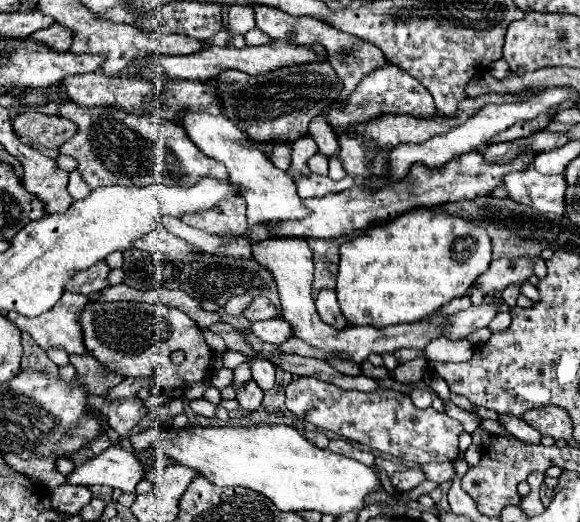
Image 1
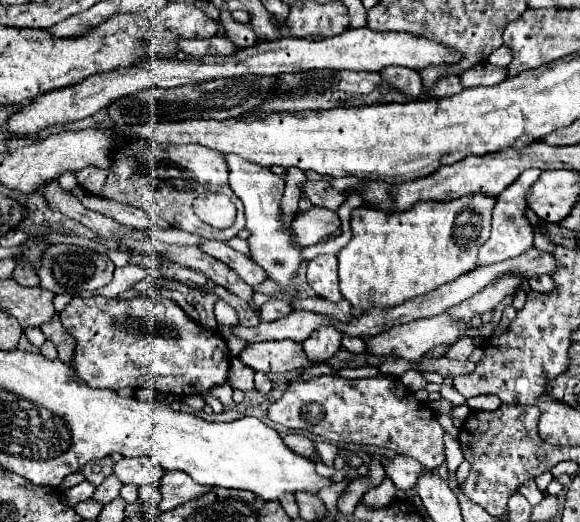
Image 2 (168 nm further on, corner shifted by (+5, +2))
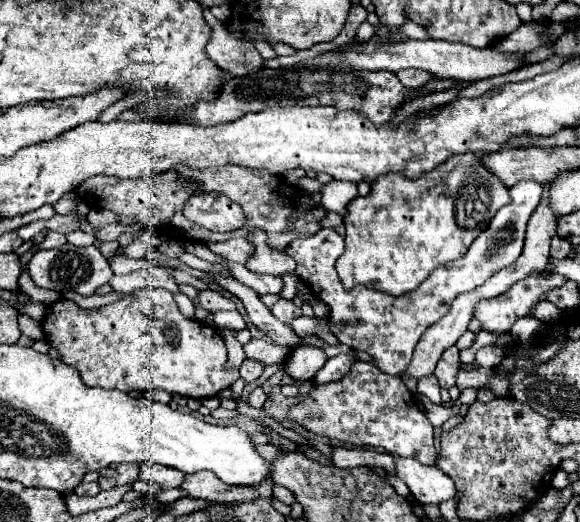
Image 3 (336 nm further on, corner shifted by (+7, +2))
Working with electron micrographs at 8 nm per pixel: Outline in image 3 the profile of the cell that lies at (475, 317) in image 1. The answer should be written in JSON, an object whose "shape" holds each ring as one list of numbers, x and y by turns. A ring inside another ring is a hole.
{"shape":[[334,356,334,358,328,358,326,364,316,372,316,376,312,378,314,384,330,384,330,382,336,382,336,380,342,380,350,366,354,364,356,360,352,356]]}

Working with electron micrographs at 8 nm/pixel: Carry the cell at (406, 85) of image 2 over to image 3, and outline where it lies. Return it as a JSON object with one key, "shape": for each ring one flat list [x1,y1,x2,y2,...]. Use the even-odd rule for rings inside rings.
{"shape":[[402,70,396,76,406,88,422,88,426,82,434,78,430,72,424,72,424,70]]}

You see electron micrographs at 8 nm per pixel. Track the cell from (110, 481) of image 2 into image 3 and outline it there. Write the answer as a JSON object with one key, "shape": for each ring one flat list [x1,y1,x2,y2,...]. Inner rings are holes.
{"shape":[[120,464,118,468,118,486,124,486,124,484,134,484,138,478,140,478,140,468,138,464]]}

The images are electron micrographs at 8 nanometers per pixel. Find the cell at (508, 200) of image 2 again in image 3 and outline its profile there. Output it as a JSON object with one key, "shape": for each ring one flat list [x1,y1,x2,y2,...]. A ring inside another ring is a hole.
{"shape":[[532,180,518,182,510,188,510,196,512,202,496,212,486,232,482,232,482,236,470,244,468,252,460,260,452,260,446,266,436,268,436,272,432,272,432,276,428,276,420,288,398,298,368,288,358,288,358,292,354,292,342,286,334,262,344,252,344,238,334,228,320,228,314,236,296,238,286,248,286,254,296,260,298,278,308,284,316,298,330,306,330,322,334,324,332,334,338,338,338,342,350,346,352,350,370,354,376,362,376,368,380,368,384,374,398,376,408,368,414,346,422,332,446,316,456,296,478,288,488,278,492,278,492,274,500,272,500,268,506,268,518,260,524,246,526,224,540,202,542,186]]}

